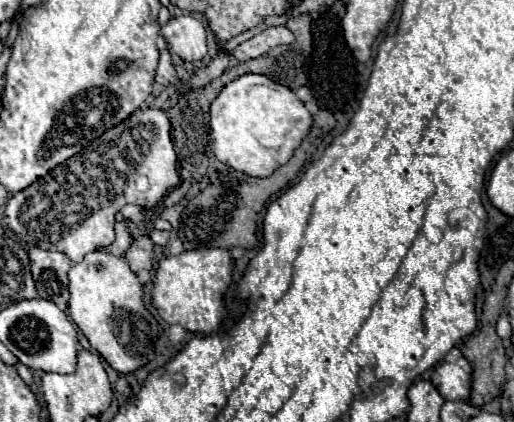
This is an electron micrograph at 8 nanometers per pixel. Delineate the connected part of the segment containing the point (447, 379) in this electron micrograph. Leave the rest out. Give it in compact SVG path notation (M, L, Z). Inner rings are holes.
M466 358L440 362L432 374L432 382L446 400L466 400L472 392L472 364Z

